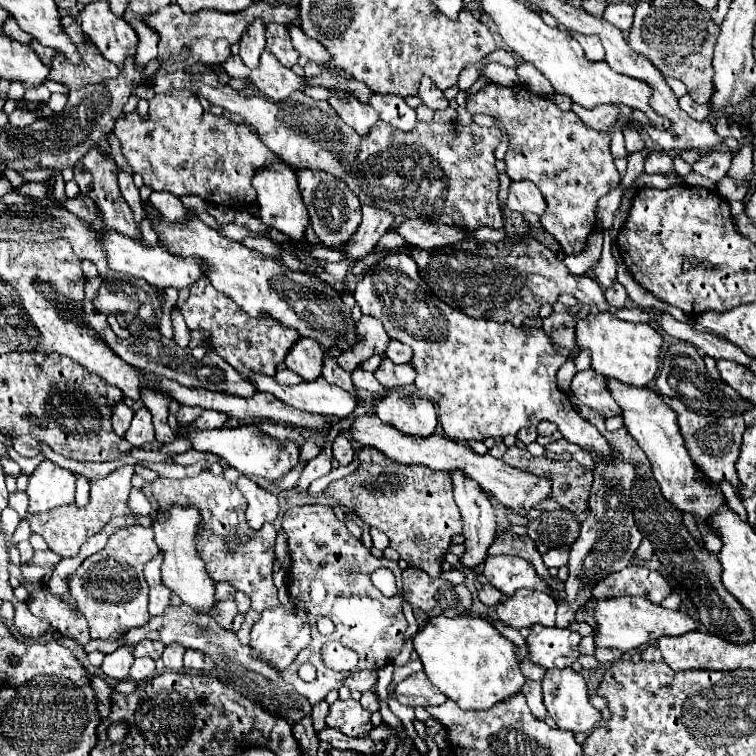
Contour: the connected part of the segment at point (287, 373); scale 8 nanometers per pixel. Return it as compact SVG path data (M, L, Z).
M285 368L285 370L277 370L275 378L277 378L277 382L281 382L281 384L289 384L289 386L301 382L299 374L293 374L293 370L289 370L289 368Z

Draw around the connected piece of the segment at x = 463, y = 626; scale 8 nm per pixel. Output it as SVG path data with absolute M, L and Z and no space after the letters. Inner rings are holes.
M437 616L431 618L431 622L417 634L415 650L421 656L425 674L429 680L451 700L455 700L463 710L487 710L495 706L497 702L505 702L513 694L521 692L521 686L525 686L527 678L523 676L519 668L519 656L515 652L515 644L507 640L493 624L489 624L485 618L471 618L471 616Z

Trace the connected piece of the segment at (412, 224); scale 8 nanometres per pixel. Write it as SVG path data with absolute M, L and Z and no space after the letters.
M403 220L401 222L401 236L423 250L433 250L449 244L457 244L471 232L457 230L455 226L445 226L441 222L429 222L429 220Z

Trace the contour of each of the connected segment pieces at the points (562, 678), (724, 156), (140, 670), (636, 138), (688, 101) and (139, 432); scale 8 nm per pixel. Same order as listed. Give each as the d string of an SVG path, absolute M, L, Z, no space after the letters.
M563 668L563 670L547 670L545 678L543 678L543 702L547 706L549 716L555 720L555 724L561 730L571 730L571 732L585 732L589 734L593 730L593 726L601 720L599 710L595 710L589 704L589 696L587 696L587 684L583 680L583 676L579 672L575 672L573 668Z
M709 152L699 162L693 164L693 170L713 182L719 182L727 174L731 158L733 158L731 152Z
M135 658L131 666L131 680L143 682L155 676L155 662L151 658Z
M627 124L623 128L623 134L625 134L625 146L627 146L629 154L643 148L643 140L641 140L641 136L639 136L639 132L637 132L637 128L633 124Z
M691 96L679 98L679 104L681 104L681 110L685 110L693 120L705 120L709 116L709 106L697 104Z
M141 406L135 416L133 416L133 422L131 422L131 428L127 430L125 438L133 444L133 446L145 446L145 444L151 444L155 440L155 430L153 430L153 422L151 422L151 412Z

